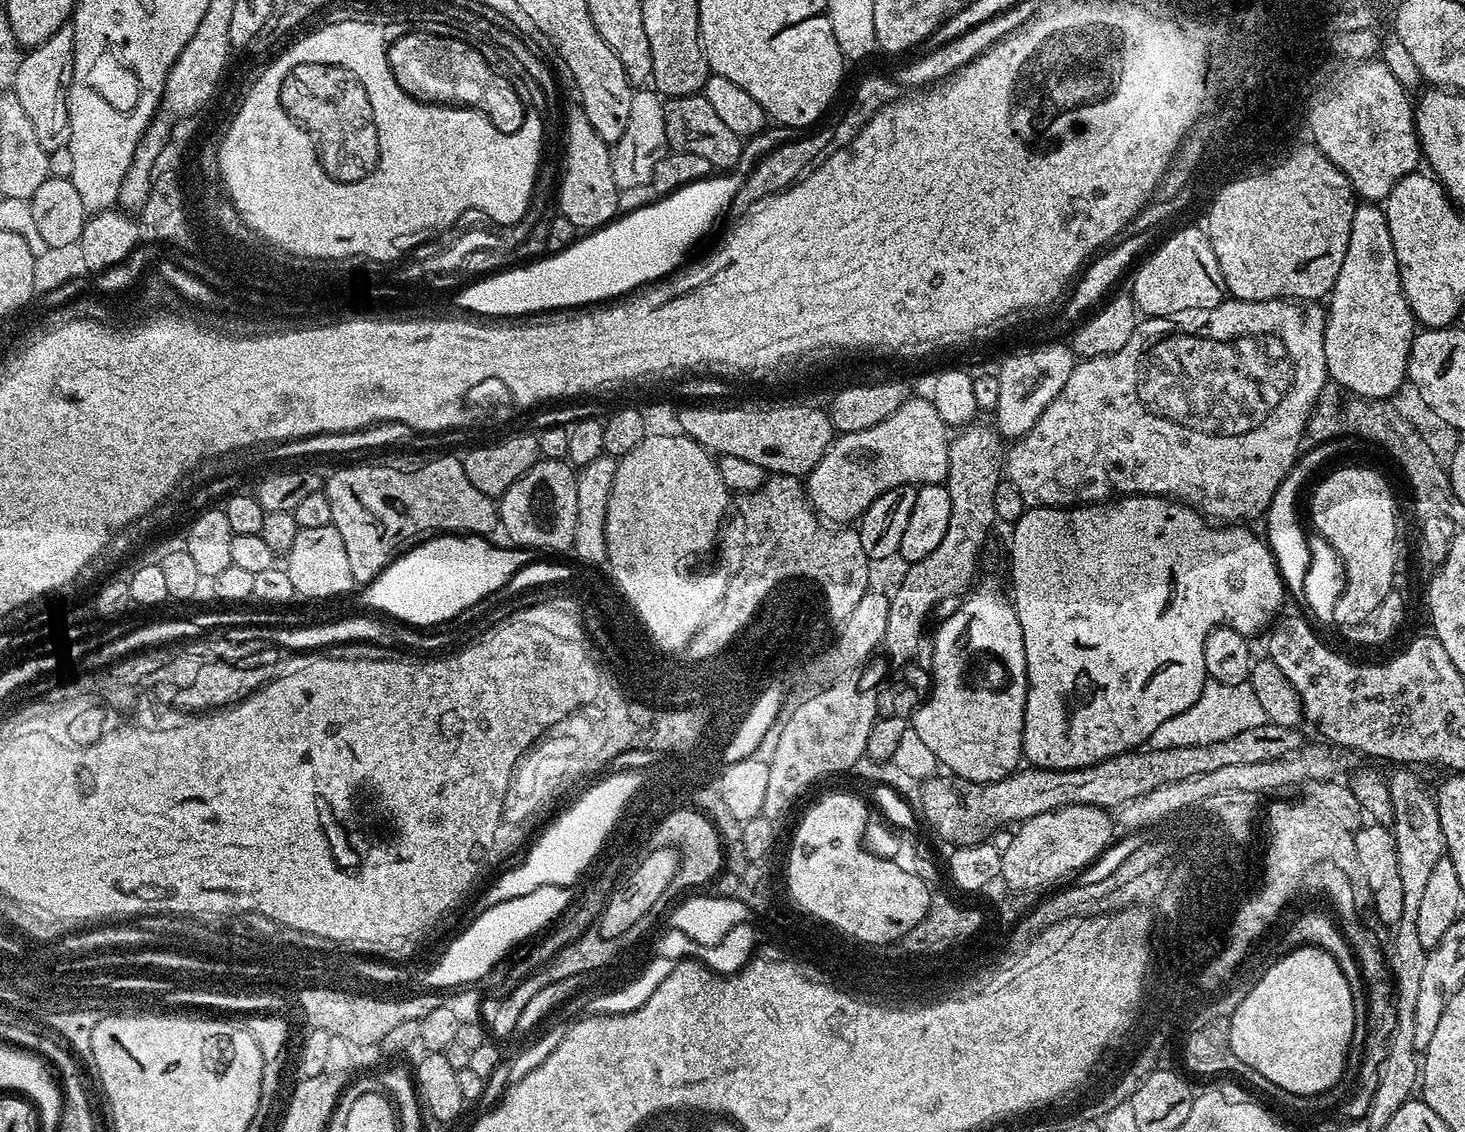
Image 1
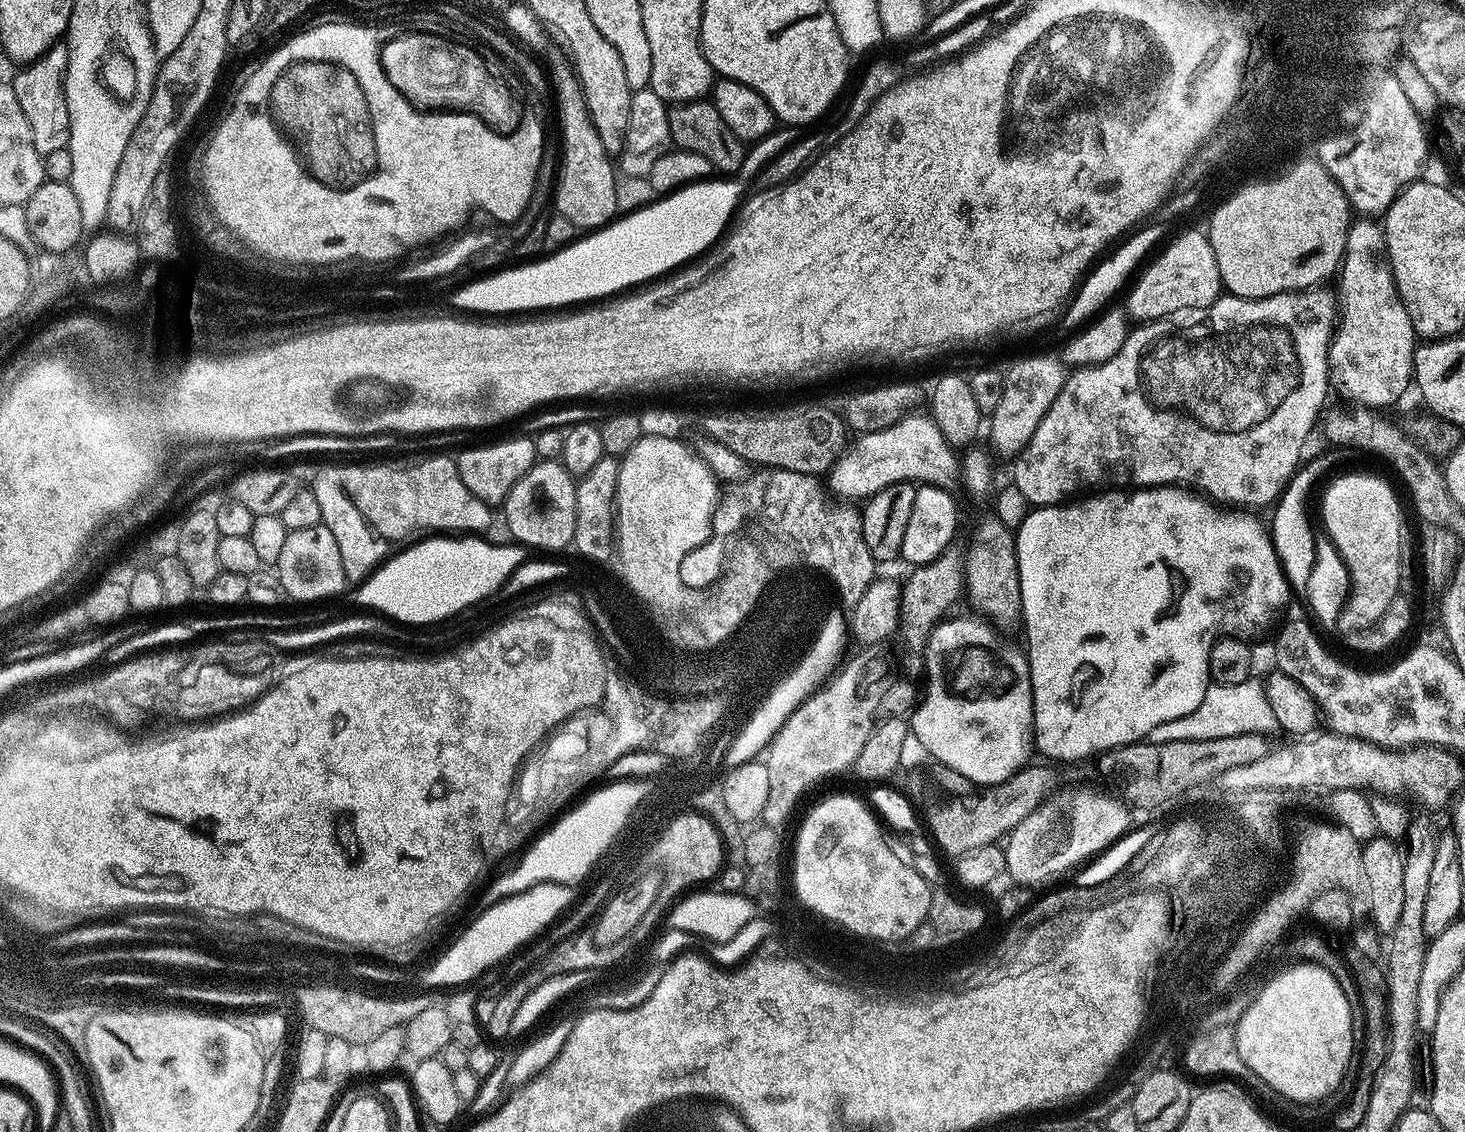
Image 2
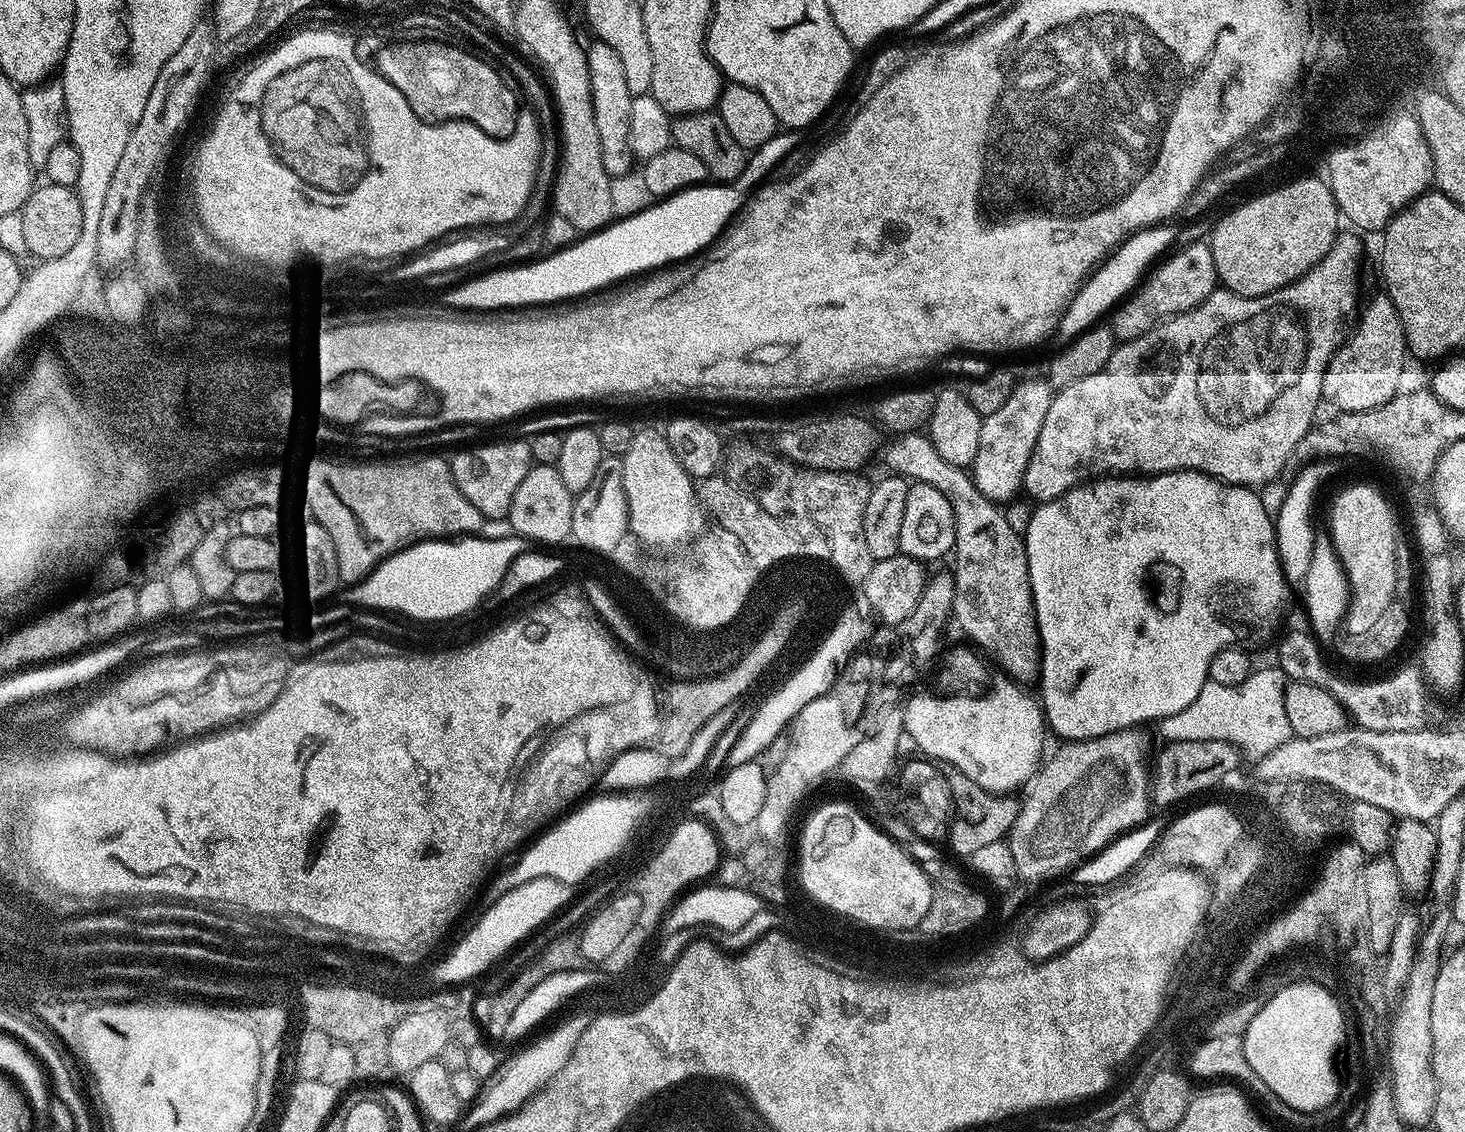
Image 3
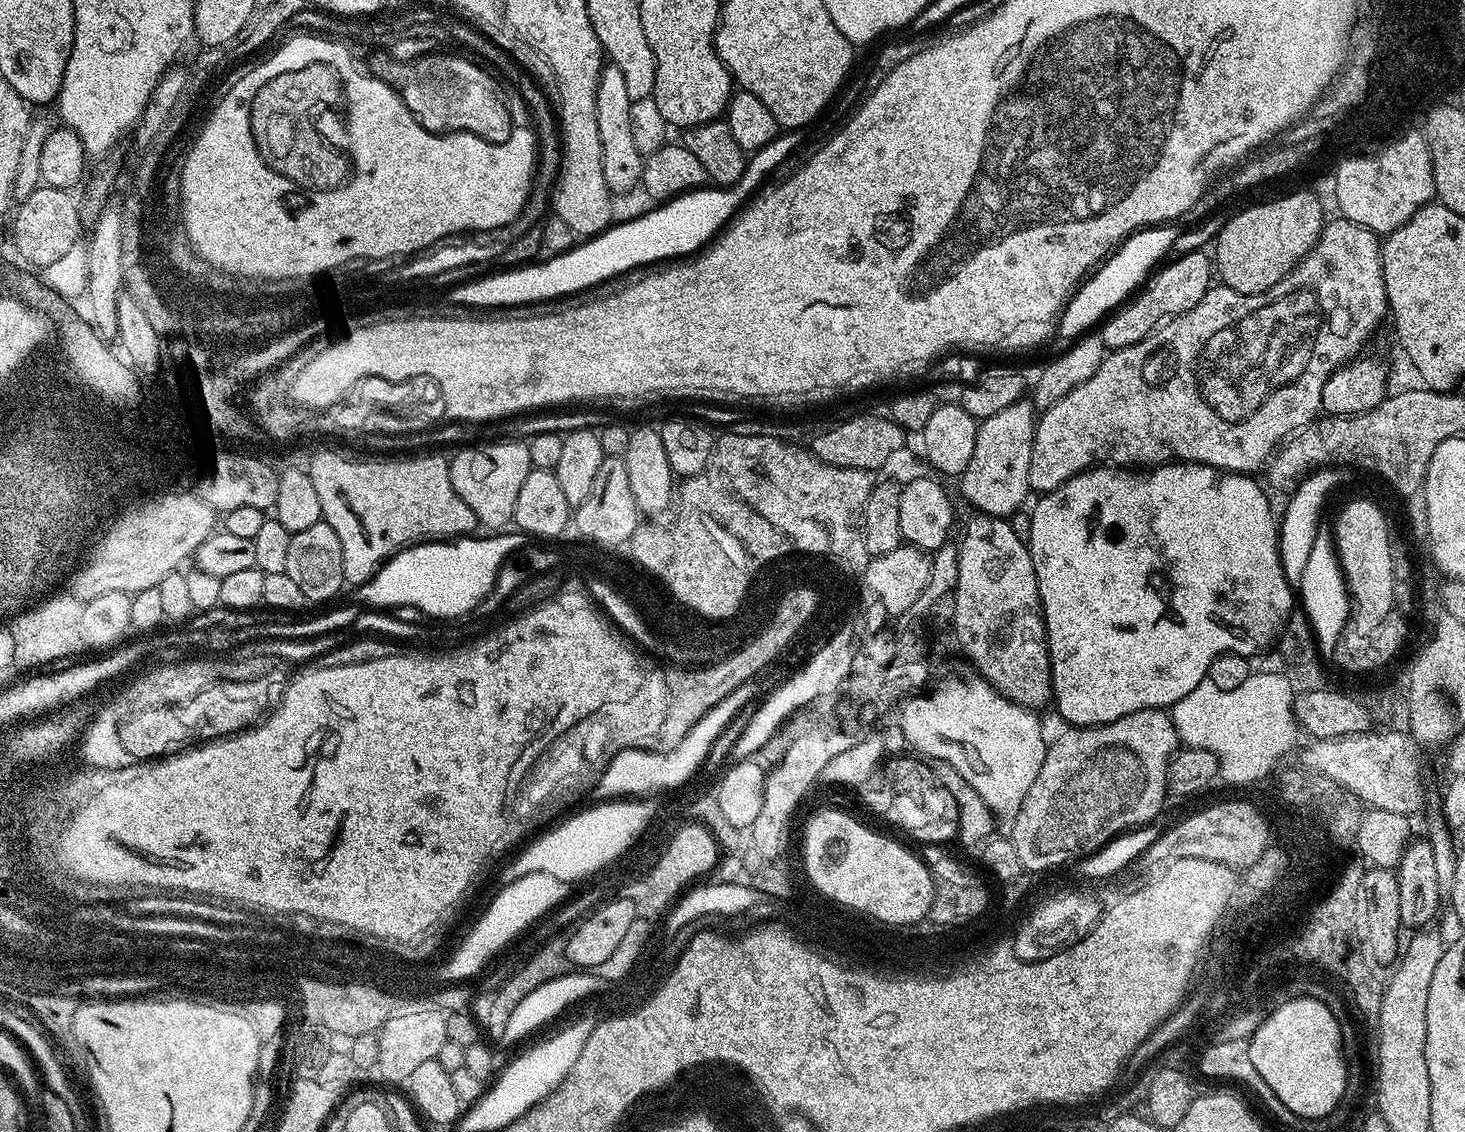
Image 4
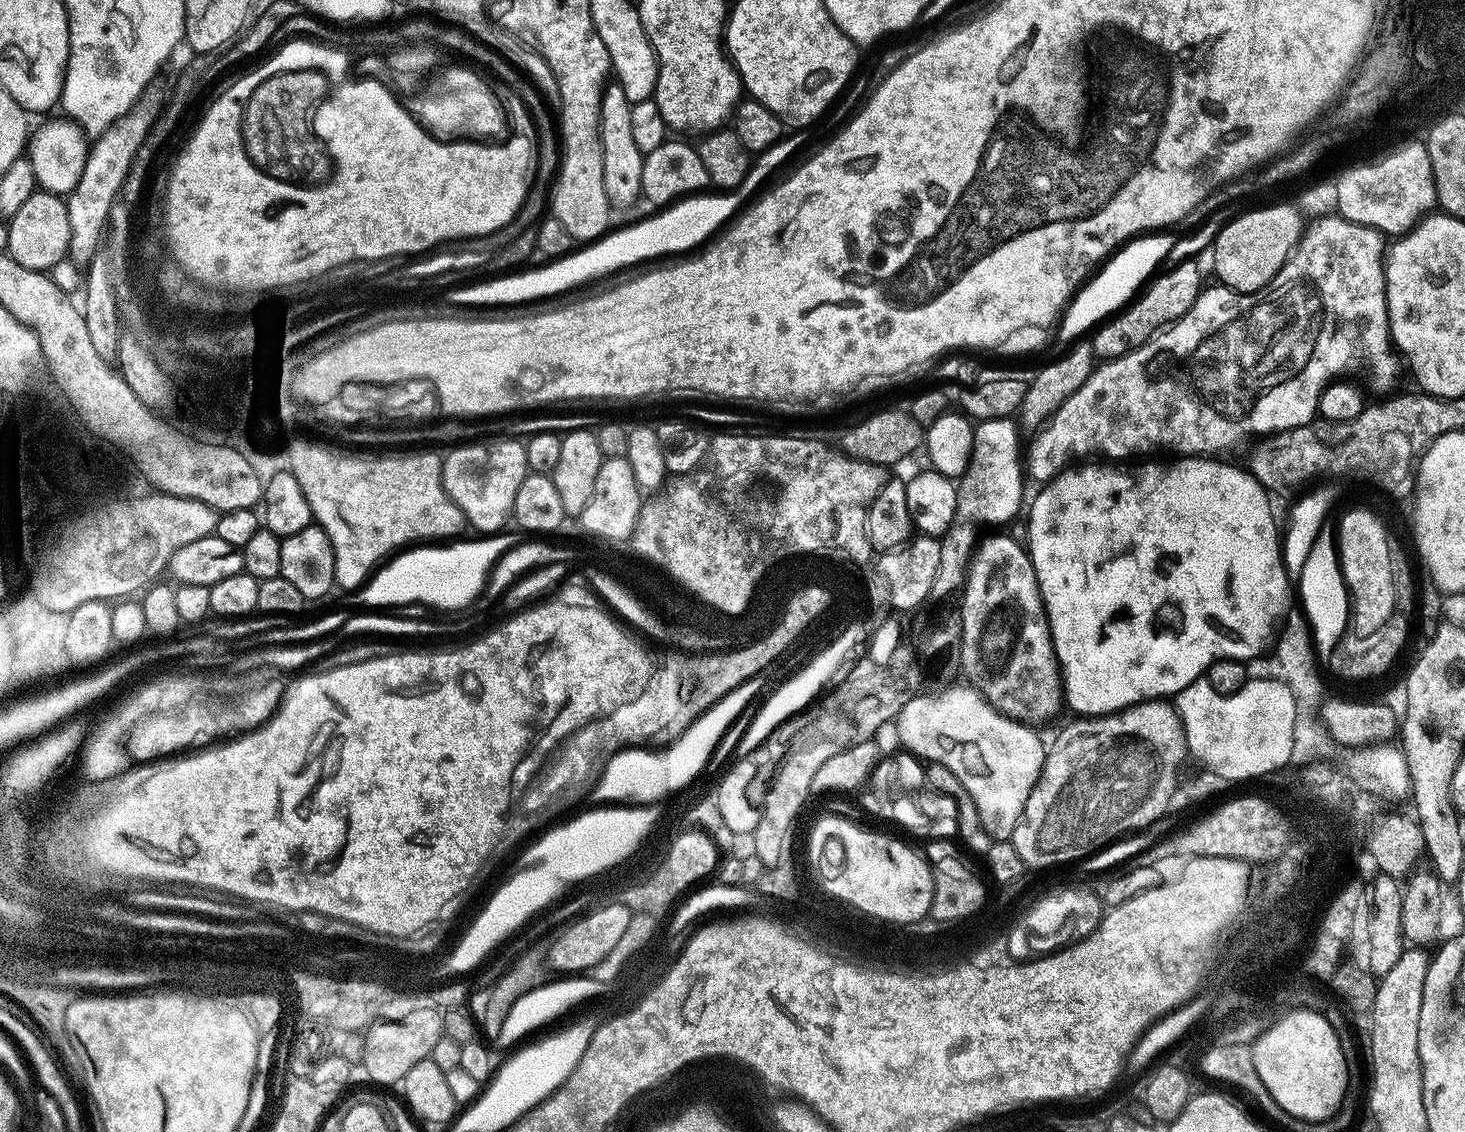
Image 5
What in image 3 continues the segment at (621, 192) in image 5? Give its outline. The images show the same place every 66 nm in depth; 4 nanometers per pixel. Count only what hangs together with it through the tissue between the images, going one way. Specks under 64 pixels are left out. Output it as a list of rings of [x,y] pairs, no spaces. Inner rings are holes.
[[[593,39],[587,45],[588,69],[594,102],[594,123],[598,125],[598,138],[602,142],[602,166],[610,177],[626,175],[633,171],[634,157],[630,148],[630,106],[632,95],[626,86],[626,69],[618,54],[606,46],[606,42]]]

